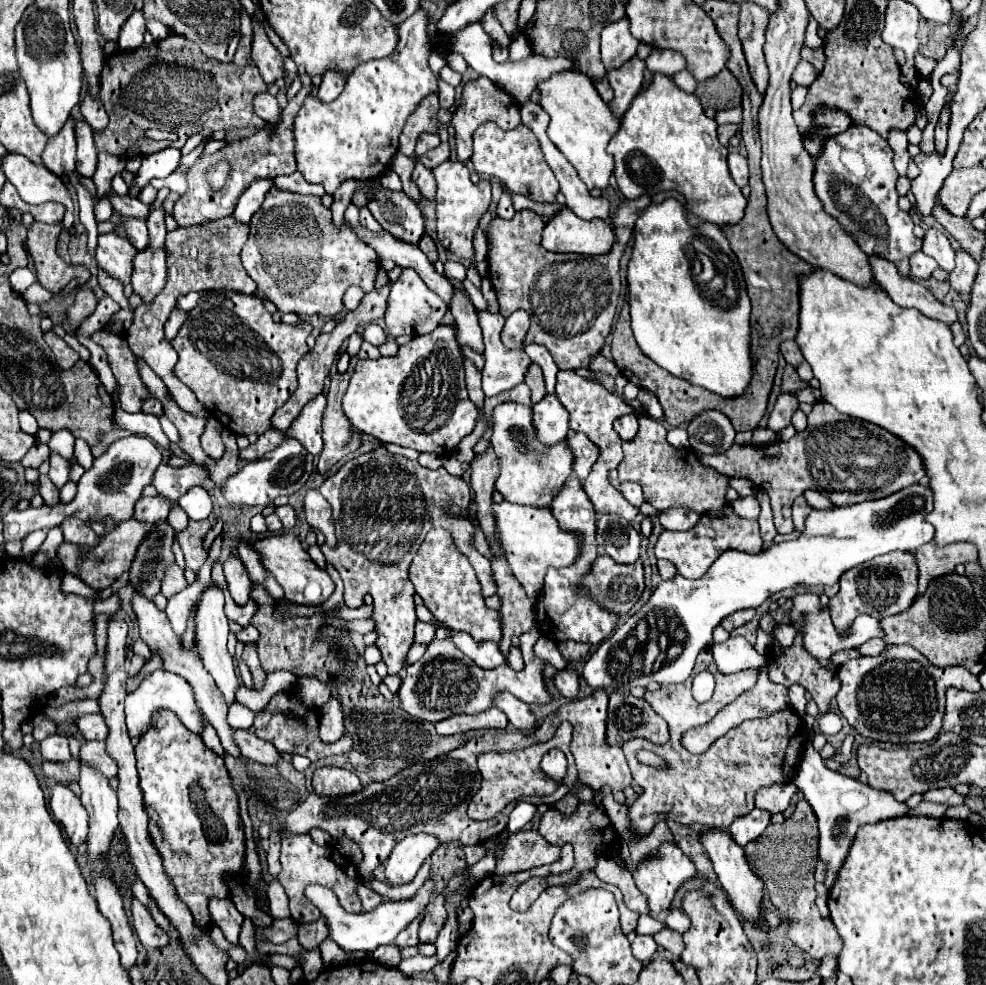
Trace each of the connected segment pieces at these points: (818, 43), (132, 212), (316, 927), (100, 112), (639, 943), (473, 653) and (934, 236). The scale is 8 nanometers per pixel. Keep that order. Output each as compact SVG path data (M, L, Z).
M810 16L810 24L808 24L808 28L806 28L806 36L804 36L804 44L806 46L810 46L812 50L816 50L816 48L822 48L822 38L818 36L818 22Z
M108 192L112 206L118 214L122 216L132 216L132 218L146 218L150 208L146 204L142 204L138 198L130 198L130 196L118 196L114 192Z
M322 920L316 922L300 922L300 930L298 930L298 940L304 948L316 948L326 940L326 928Z
M82 104L80 112L94 130L102 130L108 124L108 114L102 104Z
M636 936L636 940L632 942L632 952L640 962L648 962L652 960L652 956L656 954L656 942L652 936Z
M450 632L450 636L452 636L452 642L456 644L456 648L460 648L466 656L470 656L480 668L492 670L492 668L506 662L506 658L502 656L498 644L476 642L470 636L462 636L462 632Z
M936 228L926 230L922 252L932 256L942 270L946 270L946 272L954 270L954 250L942 230L936 230Z

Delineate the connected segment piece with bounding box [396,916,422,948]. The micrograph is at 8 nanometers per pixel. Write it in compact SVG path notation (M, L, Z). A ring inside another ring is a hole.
M414 918L408 928L404 928L398 936L396 936L396 946L398 948L406 948L406 946L416 946L418 944L418 930L420 930L420 922L422 918Z

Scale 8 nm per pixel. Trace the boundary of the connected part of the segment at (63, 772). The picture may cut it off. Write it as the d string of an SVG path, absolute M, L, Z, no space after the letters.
M68 760L68 762L44 762L42 770L48 778L54 778L56 782L70 784L78 782L78 760Z

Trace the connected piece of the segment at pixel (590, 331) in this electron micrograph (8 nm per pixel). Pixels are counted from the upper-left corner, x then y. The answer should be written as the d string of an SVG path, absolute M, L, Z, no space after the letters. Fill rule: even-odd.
M640 196L636 200L624 200L618 208L618 214L614 218L616 224L616 244L612 250L604 256L584 256L584 254L552 254L542 248L540 234L542 234L542 218L534 214L532 210L520 210L510 220L496 218L490 224L490 252L488 252L488 264L490 264L490 280L496 290L498 302L500 302L500 314L508 318L516 310L524 310L530 314L530 330L524 336L524 344L542 344L552 354L556 366L560 370L580 370L588 368L590 360L602 350L604 338L610 334L616 302L620 294L620 258L622 252L630 240L630 234L634 230L634 222L640 216L640 212L650 204L650 196ZM532 296L538 296L538 310L534 308L536 302L532 302Z

